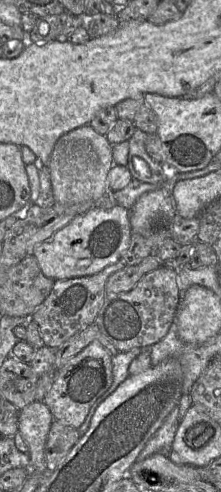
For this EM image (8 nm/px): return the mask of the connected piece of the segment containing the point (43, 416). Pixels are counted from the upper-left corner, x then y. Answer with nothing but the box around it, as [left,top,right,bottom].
[18,401,53,476]

